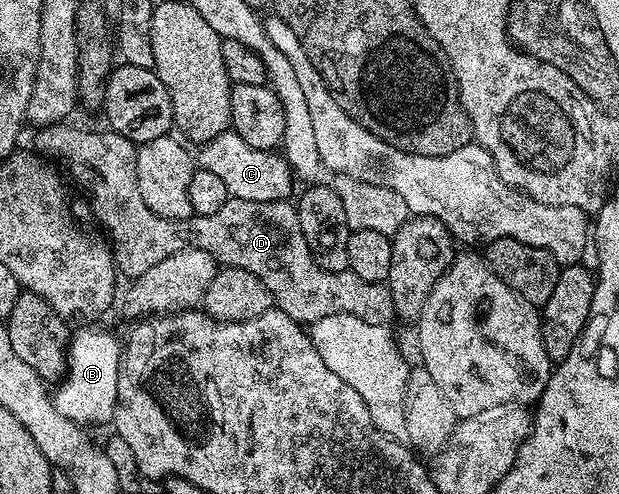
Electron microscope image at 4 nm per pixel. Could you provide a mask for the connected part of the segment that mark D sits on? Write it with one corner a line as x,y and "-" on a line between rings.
64,122
61,124
50,124
47,128
40,128
34,134
35,145
33,145
36,153
42,154
44,157
51,158
51,155
64,156
67,159
67,168
71,171
71,176
80,184
81,187
87,188
87,196
91,199
91,212
99,219
101,227
107,231
106,239
109,241
111,251
115,258
116,269
120,273
123,272
127,278
134,278
145,274
145,270
149,270
149,266
157,266
157,262
161,262
165,258
169,258
169,254
173,254
180,248
200,248
209,253
212,258
220,265
229,268
240,268
241,270
249,270
249,274
257,274
257,278
261,278
261,282
265,282
265,286
269,290
274,307
281,309
285,314
289,314
289,318
293,318
298,324
310,326
317,323
321,318
329,318
333,314
353,314
353,318
361,318
361,322
373,322
374,324
390,325
396,319
395,307
393,306
393,298
388,290
386,283
374,284
373,282
365,282
365,278
357,278
357,274
353,274
350,270
345,272
326,272
321,270
321,266
317,266
315,261
311,259
311,251
305,242
305,234
301,234
301,226
299,225
299,214
294,203
287,200
274,200
273,202
249,202
248,200
236,200
229,198
225,202
225,206
221,206
221,210
216,210
214,214
208,216
191,215
187,220
170,220
169,218
161,218
161,214
153,214
153,210
149,210
149,206
145,206
145,201
141,199
141,190
137,190
137,154
139,149
137,145
129,138
125,138
121,134
110,130
104,132
82,132
79,128
70,128
70,123

